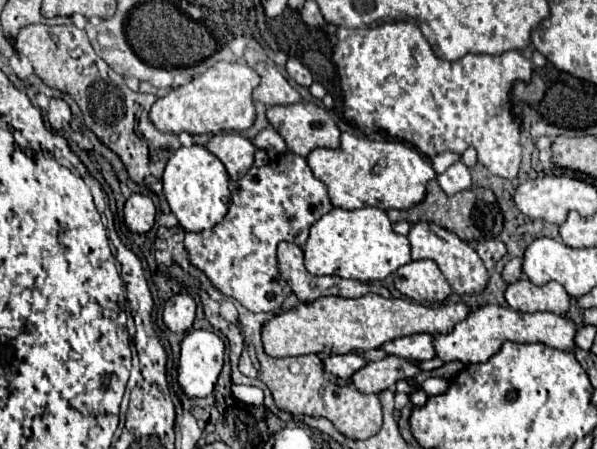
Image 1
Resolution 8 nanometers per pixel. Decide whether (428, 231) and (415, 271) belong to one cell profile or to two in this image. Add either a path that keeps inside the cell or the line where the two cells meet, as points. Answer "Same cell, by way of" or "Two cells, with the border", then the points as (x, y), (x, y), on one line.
Two cells, with the border (413, 261), (428, 259), (436, 262), (438, 268), (440, 268), (440, 270), (444, 273), (446, 280), (448, 280), (448, 282), (450, 283), (454, 296)

